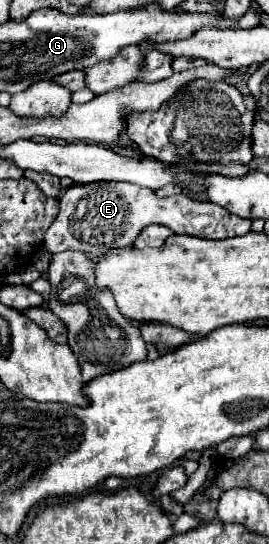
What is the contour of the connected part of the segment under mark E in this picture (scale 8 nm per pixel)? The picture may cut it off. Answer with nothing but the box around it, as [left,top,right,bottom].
[45,182,251,256]

